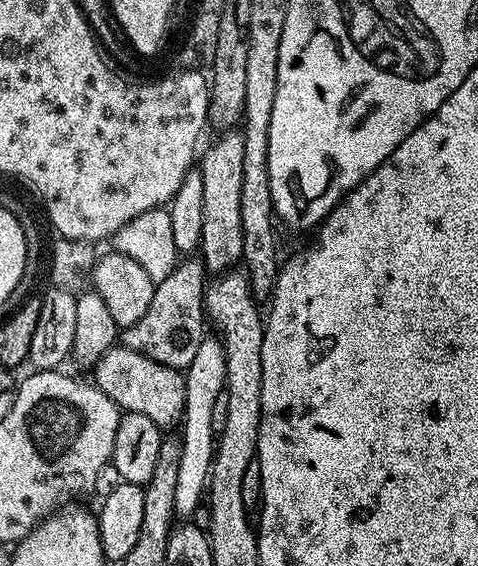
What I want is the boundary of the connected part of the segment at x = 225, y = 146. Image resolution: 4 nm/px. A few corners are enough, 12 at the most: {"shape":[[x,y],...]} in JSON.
{"shape":[[220,133],[197,168],[205,187],[201,261],[240,265],[245,140]]}

